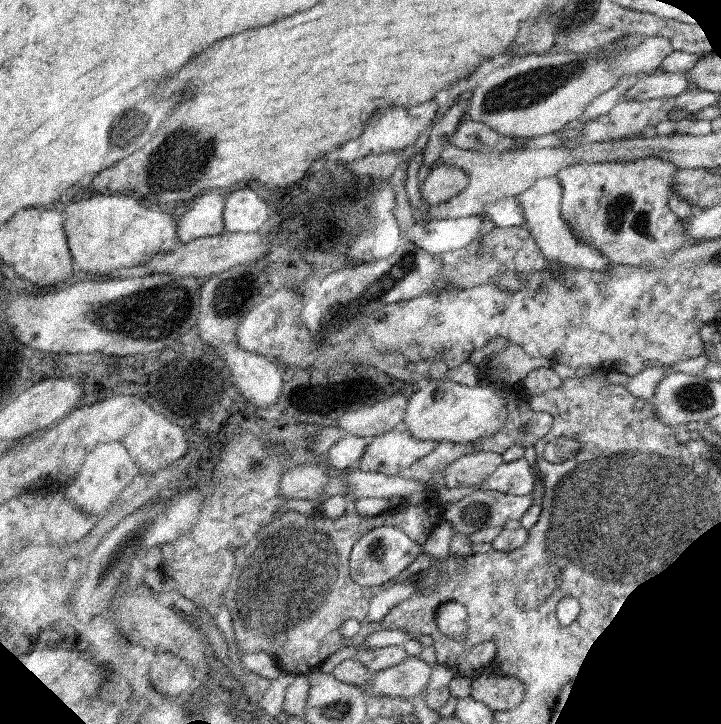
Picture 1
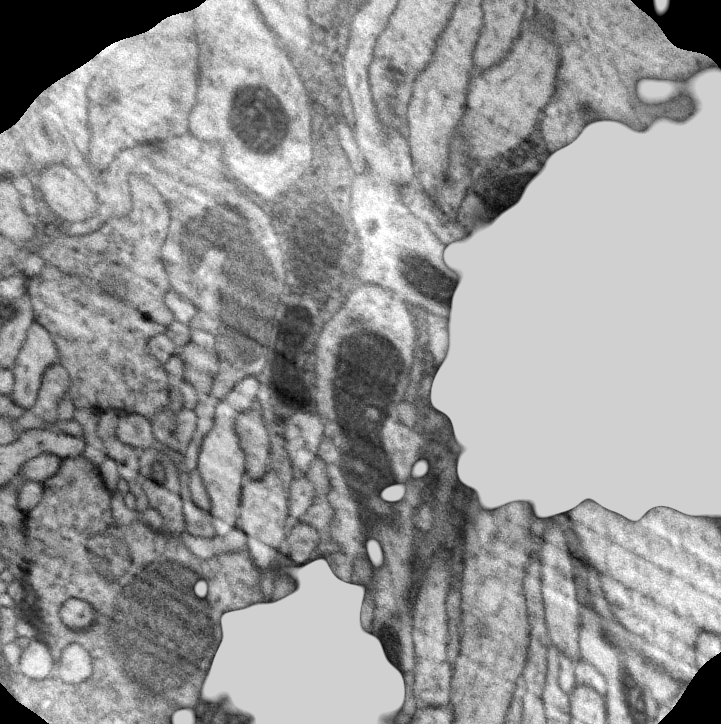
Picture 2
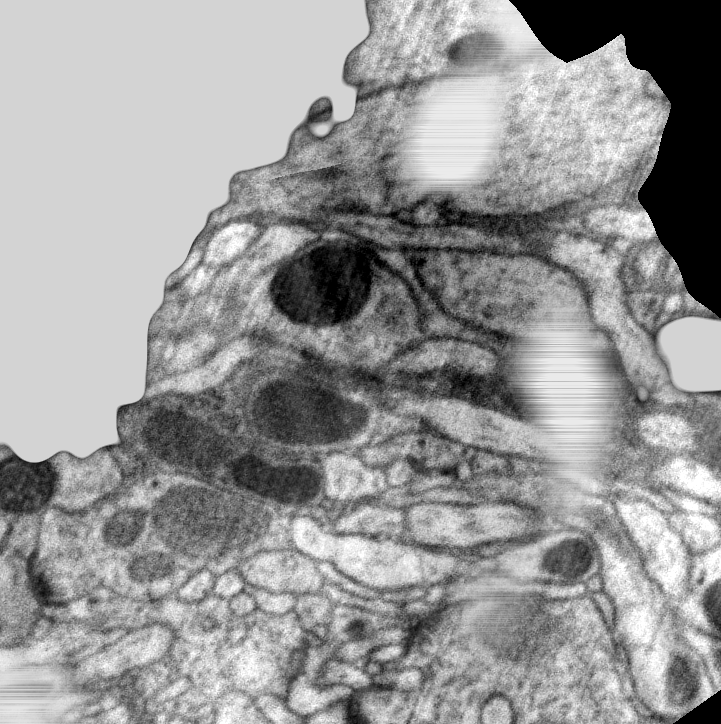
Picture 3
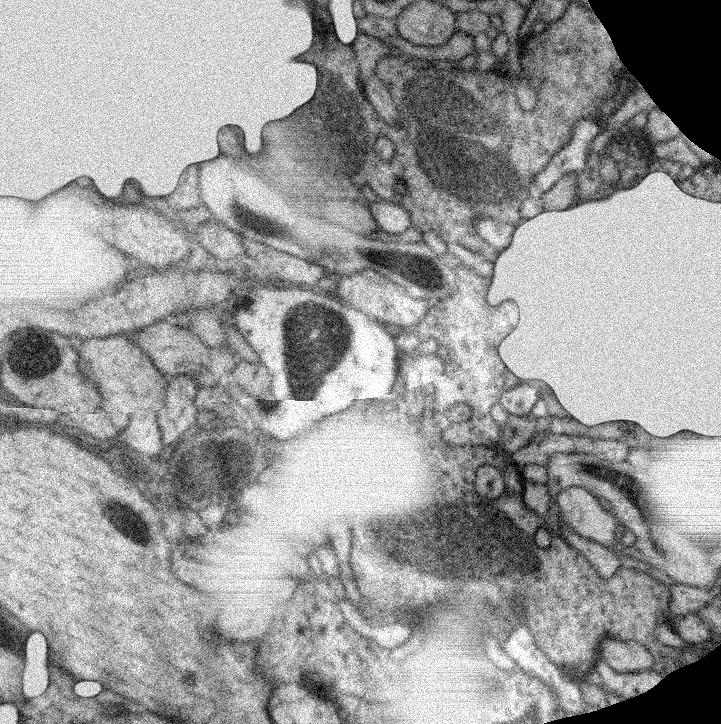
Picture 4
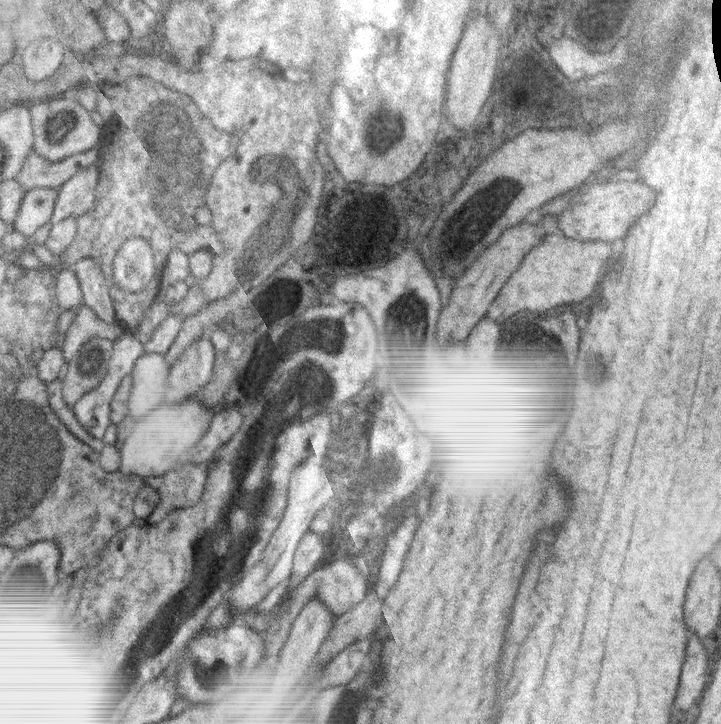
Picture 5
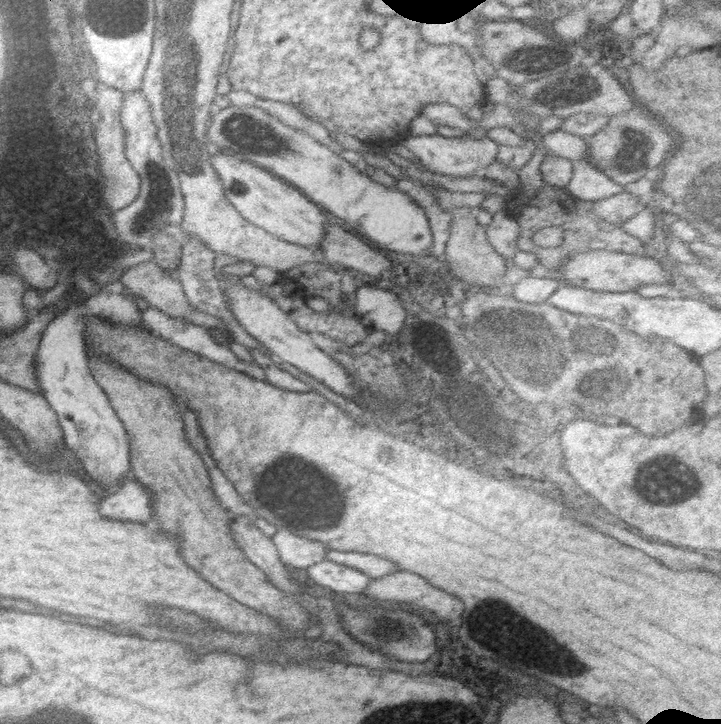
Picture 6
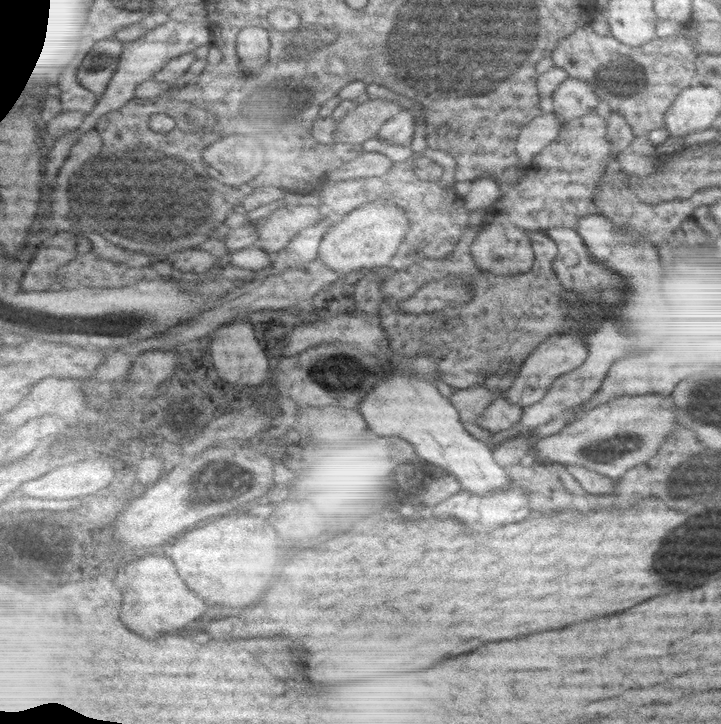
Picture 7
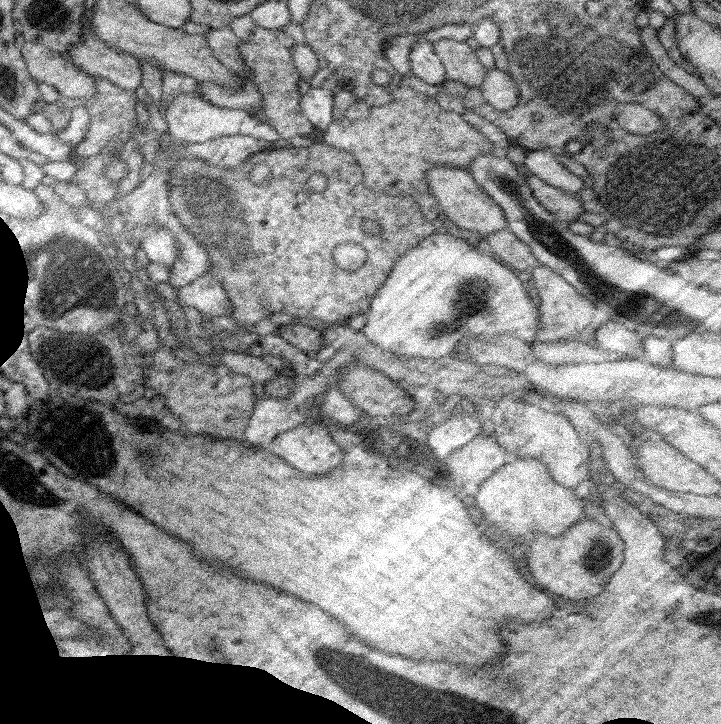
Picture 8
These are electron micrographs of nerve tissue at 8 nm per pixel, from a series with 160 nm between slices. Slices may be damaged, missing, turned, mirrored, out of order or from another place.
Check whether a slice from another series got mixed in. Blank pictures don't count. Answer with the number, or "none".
none

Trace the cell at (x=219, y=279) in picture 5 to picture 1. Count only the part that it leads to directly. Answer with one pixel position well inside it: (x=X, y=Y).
(x=304, y=482)

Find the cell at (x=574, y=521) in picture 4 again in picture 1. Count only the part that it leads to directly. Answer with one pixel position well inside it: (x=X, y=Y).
(x=539, y=202)

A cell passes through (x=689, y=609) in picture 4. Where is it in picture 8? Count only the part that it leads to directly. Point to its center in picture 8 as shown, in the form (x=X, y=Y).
(x=98, y=59)

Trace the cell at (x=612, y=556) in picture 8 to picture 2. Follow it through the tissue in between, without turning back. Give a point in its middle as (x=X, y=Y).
(x=503, y=7)

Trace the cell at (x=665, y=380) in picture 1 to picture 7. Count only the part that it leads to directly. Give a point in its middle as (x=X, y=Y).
(x=574, y=98)

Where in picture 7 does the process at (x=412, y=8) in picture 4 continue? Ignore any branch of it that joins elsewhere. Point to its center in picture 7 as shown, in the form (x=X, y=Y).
(x=138, y=61)

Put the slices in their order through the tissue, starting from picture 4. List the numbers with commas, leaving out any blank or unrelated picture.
4, 8, 7, 1, 5, 2, 3, 6

